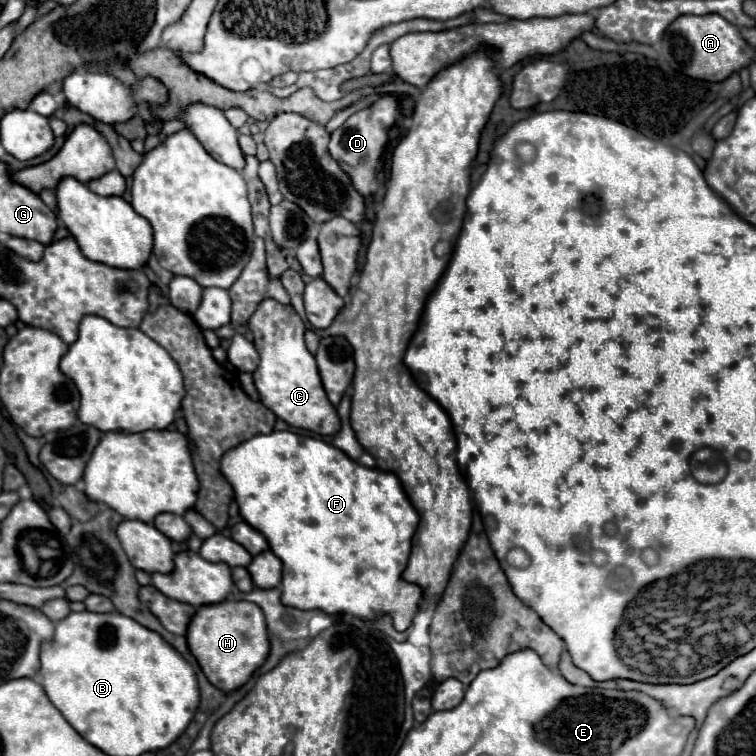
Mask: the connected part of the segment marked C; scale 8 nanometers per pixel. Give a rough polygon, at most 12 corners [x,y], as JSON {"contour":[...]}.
{"contour":[[294,306],[246,322],[260,402],[294,428],[340,430]]}

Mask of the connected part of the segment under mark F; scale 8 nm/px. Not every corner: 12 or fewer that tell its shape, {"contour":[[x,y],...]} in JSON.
{"contour":[[284,430],[228,450],[286,606],[392,616],[418,512],[392,472]]}

